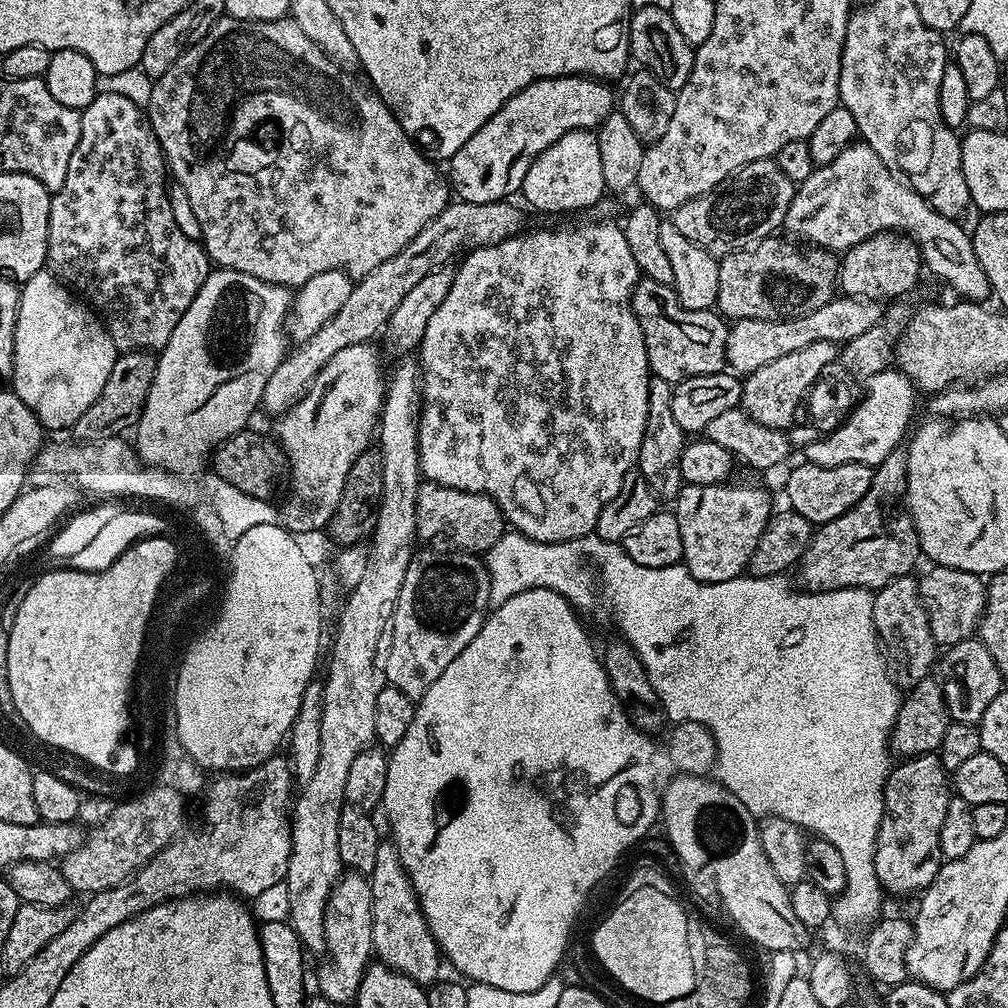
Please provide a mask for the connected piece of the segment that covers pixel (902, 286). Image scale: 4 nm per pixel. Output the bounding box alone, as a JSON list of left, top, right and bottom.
[838,232,920,301]

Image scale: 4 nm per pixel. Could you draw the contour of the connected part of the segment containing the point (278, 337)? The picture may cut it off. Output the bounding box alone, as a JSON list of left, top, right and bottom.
[134,267,293,478]

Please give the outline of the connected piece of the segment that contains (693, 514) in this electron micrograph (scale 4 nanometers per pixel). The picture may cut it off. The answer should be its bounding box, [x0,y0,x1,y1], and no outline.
[674,483,774,582]

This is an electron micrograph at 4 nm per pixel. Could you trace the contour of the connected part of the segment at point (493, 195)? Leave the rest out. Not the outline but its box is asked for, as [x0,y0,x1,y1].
[450,76,614,204]

